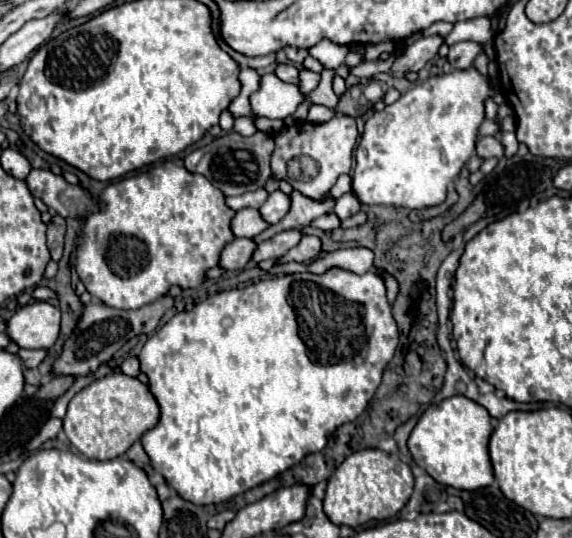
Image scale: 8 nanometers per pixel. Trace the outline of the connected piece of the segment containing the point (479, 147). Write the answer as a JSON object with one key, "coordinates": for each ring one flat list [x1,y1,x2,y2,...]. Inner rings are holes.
{"coordinates":[[480,137,476,143,476,155,482,159,490,159,490,157,500,159,502,153,504,149,496,137]]}

